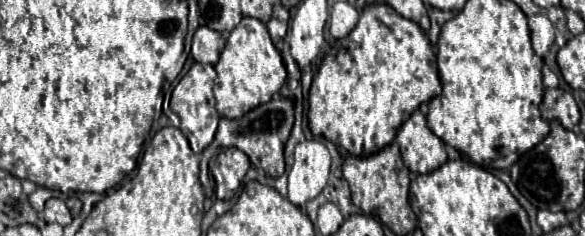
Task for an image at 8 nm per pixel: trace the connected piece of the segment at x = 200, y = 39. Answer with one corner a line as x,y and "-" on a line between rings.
198,27
194,33
194,39
192,39
192,57
198,63
216,65
224,45
226,45
226,41
218,31
214,31
210,27

